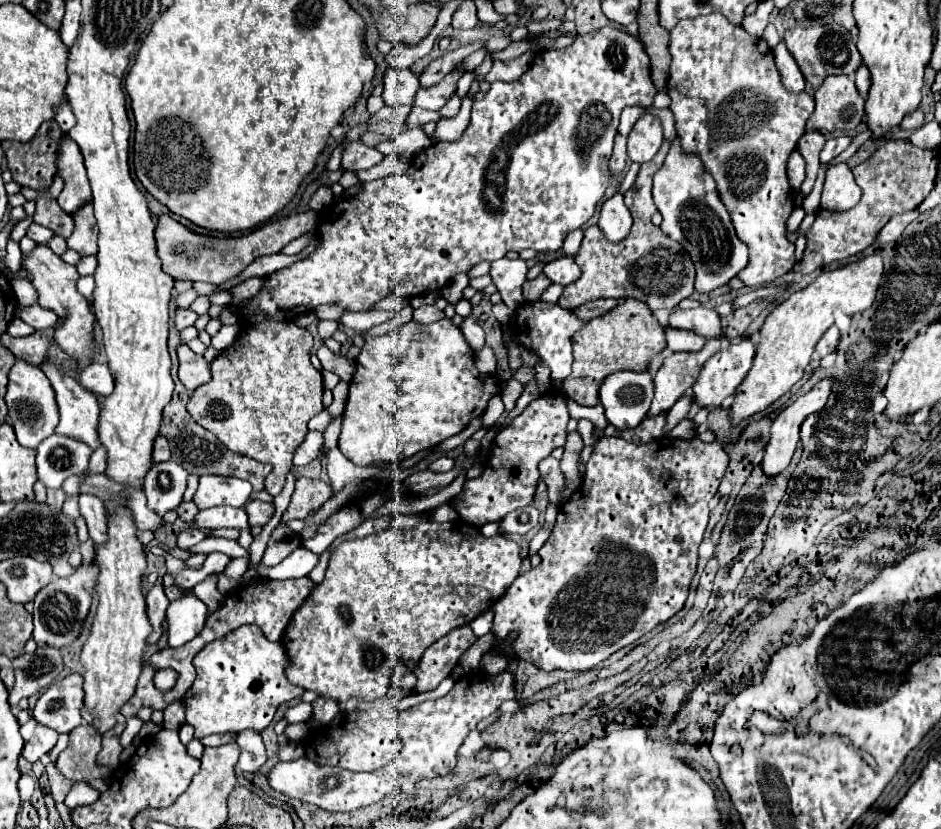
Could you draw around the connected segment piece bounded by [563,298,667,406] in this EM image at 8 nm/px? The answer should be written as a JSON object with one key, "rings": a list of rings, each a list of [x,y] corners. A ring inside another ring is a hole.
{"rings":[[[627,298],[605,316],[589,320],[573,336],[573,372],[563,382],[563,392],[581,406],[595,406],[605,376],[619,370],[649,370],[649,362],[667,348],[665,342],[665,330],[647,304]]]}

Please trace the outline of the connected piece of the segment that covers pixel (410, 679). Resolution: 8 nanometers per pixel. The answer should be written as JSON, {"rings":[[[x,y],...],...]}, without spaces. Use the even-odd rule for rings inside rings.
{"rings":[[[399,672],[393,674],[393,688],[397,690],[409,690],[415,684],[417,684],[417,678],[413,674],[399,674]]]}

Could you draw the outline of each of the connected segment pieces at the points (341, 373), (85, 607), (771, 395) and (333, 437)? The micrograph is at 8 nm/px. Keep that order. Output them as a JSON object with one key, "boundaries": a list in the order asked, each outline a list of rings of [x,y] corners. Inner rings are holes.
{"boundaries":[[[[321,346],[317,350],[317,358],[321,360],[323,370],[329,370],[329,372],[337,374],[341,380],[351,382],[351,376],[355,374],[355,360],[351,360],[347,356],[337,356],[327,346]]],[[[93,564],[91,566],[79,566],[73,576],[53,578],[51,584],[47,584],[35,596],[33,638],[35,638],[37,646],[71,646],[71,642],[79,636],[83,620],[89,612],[95,578],[97,578],[97,568]]],[[[871,254],[835,270],[823,270],[807,288],[791,294],[783,304],[779,304],[767,316],[765,324],[759,330],[761,340],[757,346],[753,368],[737,388],[735,400],[731,404],[733,424],[739,424],[743,418],[749,418],[751,414],[765,410],[783,394],[787,394],[791,386],[799,382],[801,376],[805,374],[805,368],[821,336],[827,332],[827,328],[833,326],[835,310],[843,310],[851,316],[871,308],[881,278],[883,278],[883,256]]],[[[337,416],[327,428],[325,428],[325,448],[333,448],[337,446],[337,438],[339,438],[339,428],[343,424],[343,416]]]]}

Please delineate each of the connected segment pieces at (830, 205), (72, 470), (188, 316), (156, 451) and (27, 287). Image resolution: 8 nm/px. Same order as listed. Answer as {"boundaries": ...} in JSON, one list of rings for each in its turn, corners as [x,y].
{"boundaries":[[[[835,164],[827,170],[821,194],[823,210],[849,210],[861,200],[861,188],[855,184],[853,172],[847,164]]],[[[49,436],[37,446],[37,476],[45,488],[59,488],[71,474],[81,474],[89,464],[89,446],[65,438]]],[[[177,310],[177,318],[175,318],[175,326],[177,326],[177,330],[183,330],[183,328],[187,328],[187,326],[193,326],[195,322],[197,322],[197,318],[199,318],[199,314],[195,314],[193,310]]],[[[157,436],[155,446],[153,446],[153,462],[165,462],[171,458],[171,450],[169,450],[169,442],[163,436]]],[[[11,280],[11,286],[13,286],[13,292],[21,306],[29,306],[29,304],[37,302],[35,288],[33,288],[33,284],[27,284],[27,280]]]]}

